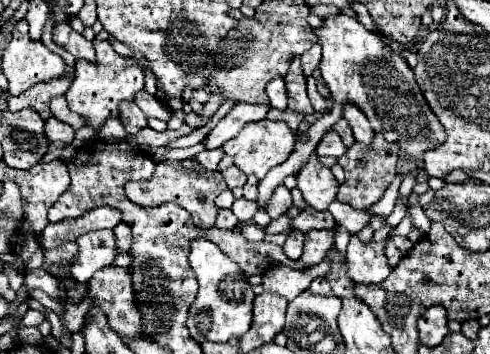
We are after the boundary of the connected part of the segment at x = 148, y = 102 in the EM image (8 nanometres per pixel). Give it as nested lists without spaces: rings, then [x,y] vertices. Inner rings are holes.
[[[140,90],[136,96],[134,96],[134,102],[140,106],[140,110],[146,114],[146,116],[152,116],[152,118],[158,118],[158,120],[164,120],[168,122],[168,118],[172,116],[170,110],[166,110],[154,96],[150,96],[146,90]]]

